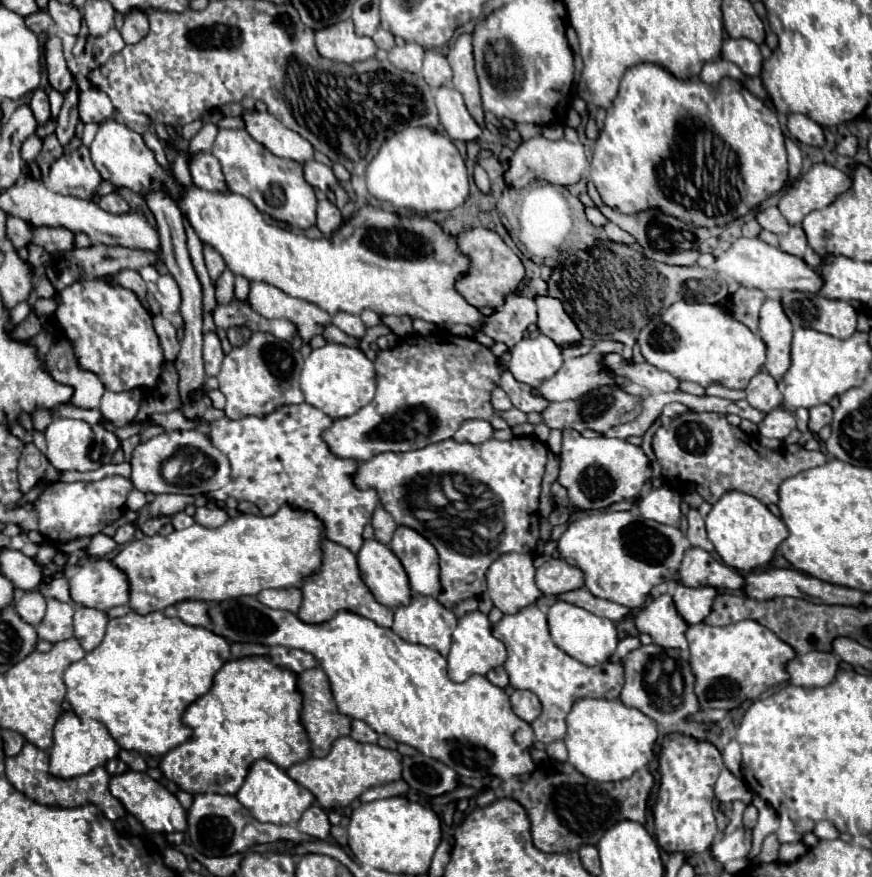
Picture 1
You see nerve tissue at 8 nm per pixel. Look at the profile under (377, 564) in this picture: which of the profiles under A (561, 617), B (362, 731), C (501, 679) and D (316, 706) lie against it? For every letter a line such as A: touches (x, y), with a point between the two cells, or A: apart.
A: apart
B: apart
C: apart
D: apart

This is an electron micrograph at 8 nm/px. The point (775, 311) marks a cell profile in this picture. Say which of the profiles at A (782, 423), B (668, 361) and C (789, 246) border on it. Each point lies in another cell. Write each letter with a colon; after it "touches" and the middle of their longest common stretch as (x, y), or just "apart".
A: apart
B: touches (765, 348)
C: apart

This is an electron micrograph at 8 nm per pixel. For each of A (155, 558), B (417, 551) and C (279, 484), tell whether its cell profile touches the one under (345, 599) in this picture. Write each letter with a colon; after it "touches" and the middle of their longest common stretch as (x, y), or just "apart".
A: touches (320, 566)
B: apart
C: touches (341, 544)

